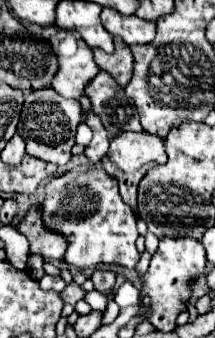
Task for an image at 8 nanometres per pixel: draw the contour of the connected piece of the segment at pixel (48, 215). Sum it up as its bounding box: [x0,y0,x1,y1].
[45,165,139,269]

